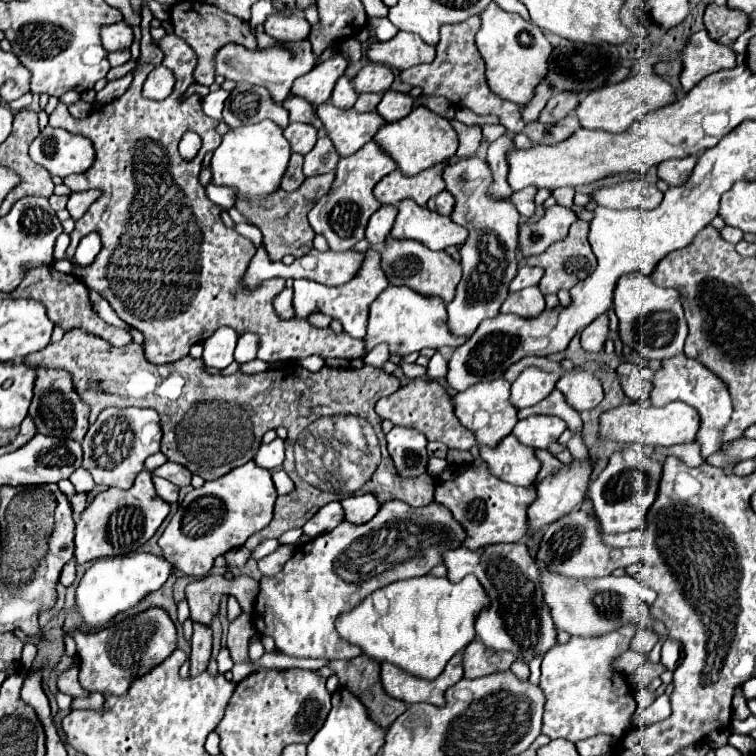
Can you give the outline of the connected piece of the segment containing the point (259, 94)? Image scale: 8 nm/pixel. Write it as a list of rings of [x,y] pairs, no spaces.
[[[238,84],[224,102],[222,120],[230,128],[244,124],[256,124],[264,118],[276,122],[280,128],[288,126],[288,110],[282,104],[276,104],[268,90],[252,84]]]

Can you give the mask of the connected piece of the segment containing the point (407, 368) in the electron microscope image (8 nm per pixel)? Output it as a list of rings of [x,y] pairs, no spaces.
[[[402,360],[400,368],[402,368],[404,376],[408,376],[408,378],[422,378],[422,376],[426,376],[426,368],[422,368],[418,364],[408,364],[408,362]]]

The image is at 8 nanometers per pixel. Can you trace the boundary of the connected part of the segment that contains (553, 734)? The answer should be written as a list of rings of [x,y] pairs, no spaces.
[[[636,624],[620,626],[604,636],[572,636],[566,644],[556,644],[544,654],[540,688],[546,694],[542,734],[548,738],[564,738],[578,742],[596,734],[610,734],[622,738],[632,728],[632,714],[636,702],[630,684],[610,664],[616,656],[630,648],[630,640],[636,634]]]

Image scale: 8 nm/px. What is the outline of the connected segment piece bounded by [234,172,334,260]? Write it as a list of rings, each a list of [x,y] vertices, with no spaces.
[[[334,172],[310,176],[294,192],[276,190],[276,194],[268,194],[268,198],[262,198],[262,200],[236,198],[234,206],[250,220],[250,224],[260,228],[260,232],[264,236],[264,248],[268,250],[268,256],[272,260],[282,260],[286,254],[292,254],[294,258],[302,258],[304,254],[308,254],[312,250],[312,240],[314,240],[314,230],[310,228],[306,214],[324,194],[328,194],[332,180],[334,180]]]

